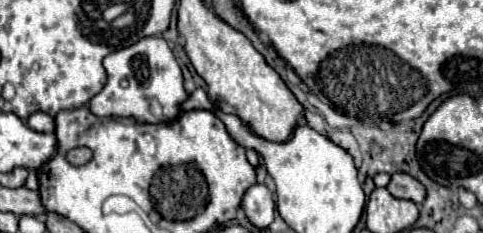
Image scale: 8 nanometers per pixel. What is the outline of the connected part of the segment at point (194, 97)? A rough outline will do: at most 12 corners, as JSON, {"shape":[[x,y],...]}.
{"shape":[[197,87],[181,103],[181,111],[209,109],[215,105],[207,93]]}

